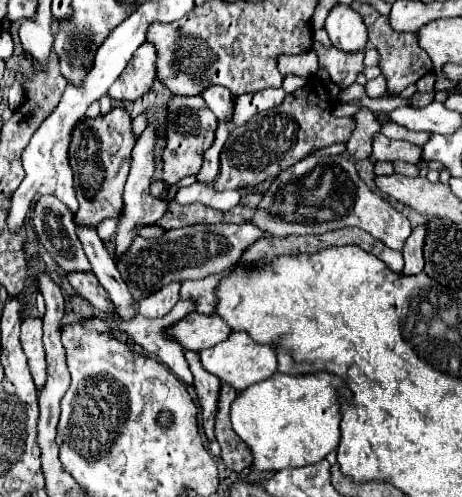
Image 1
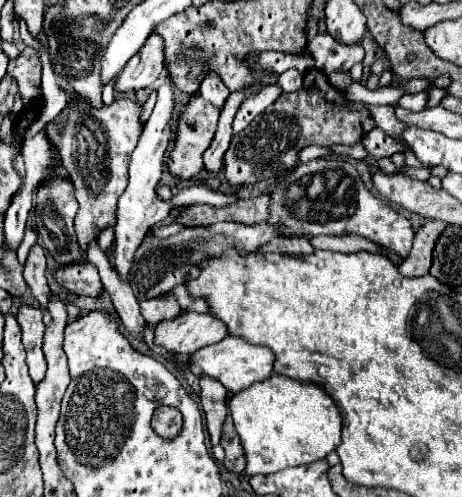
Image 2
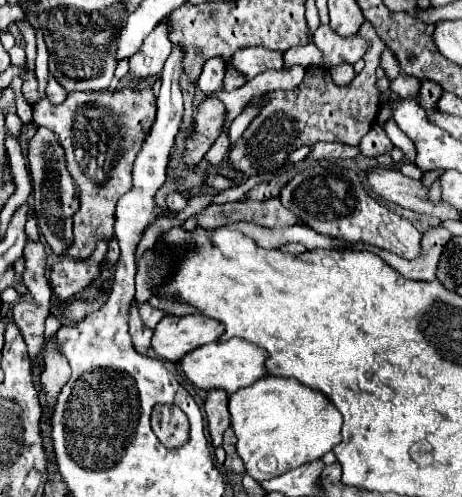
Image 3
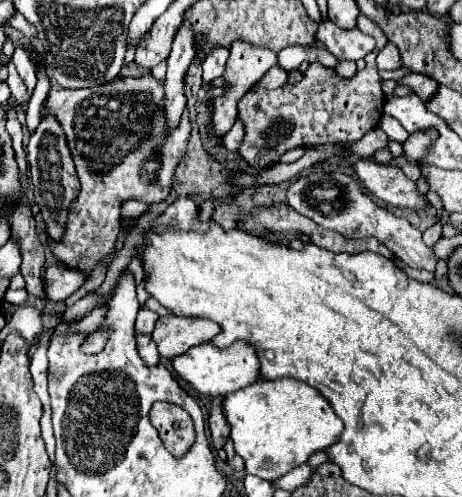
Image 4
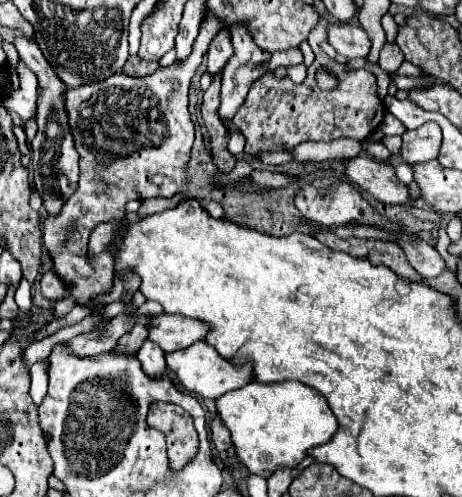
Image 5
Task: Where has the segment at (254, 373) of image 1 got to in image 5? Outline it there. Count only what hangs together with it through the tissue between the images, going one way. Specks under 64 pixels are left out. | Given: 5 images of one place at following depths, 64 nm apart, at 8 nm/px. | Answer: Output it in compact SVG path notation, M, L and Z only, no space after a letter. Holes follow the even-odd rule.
M198 340L194 342L192 346L184 348L184 350L176 350L176 352L170 352L166 354L166 364L170 368L172 374L176 374L176 378L180 380L180 384L200 396L200 398L208 398L208 400L216 400L218 396L230 392L230 390L238 390L240 386L246 386L248 382L252 382L252 366L250 364L244 364L242 368L236 368L232 366L232 362L224 360L216 348L212 348L210 344Z

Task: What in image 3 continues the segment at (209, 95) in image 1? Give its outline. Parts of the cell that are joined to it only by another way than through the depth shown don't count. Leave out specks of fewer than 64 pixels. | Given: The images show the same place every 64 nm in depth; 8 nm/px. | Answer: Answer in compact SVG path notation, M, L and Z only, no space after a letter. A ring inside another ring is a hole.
M214 56L210 60L206 60L206 64L202 66L202 74L198 80L198 88L208 96L212 92L218 92L222 88L222 78L226 74L224 68L224 60L222 56Z

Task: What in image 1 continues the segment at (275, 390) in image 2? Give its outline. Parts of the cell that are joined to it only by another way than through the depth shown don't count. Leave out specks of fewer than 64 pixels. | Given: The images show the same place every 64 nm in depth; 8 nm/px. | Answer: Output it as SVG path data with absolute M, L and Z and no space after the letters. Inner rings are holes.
M276 372L268 380L242 390L230 408L232 428L252 452L252 472L272 472L292 466L308 466L324 460L340 442L338 394L350 398L348 388L334 374L288 376Z

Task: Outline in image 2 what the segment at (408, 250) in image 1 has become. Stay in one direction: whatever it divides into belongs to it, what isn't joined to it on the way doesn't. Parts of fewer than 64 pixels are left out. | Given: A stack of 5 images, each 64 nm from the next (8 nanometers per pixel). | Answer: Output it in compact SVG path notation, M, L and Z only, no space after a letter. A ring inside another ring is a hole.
M428 220L416 232L410 256L398 264L402 276L426 276L430 272L432 252L442 232L444 232L444 224L438 220Z

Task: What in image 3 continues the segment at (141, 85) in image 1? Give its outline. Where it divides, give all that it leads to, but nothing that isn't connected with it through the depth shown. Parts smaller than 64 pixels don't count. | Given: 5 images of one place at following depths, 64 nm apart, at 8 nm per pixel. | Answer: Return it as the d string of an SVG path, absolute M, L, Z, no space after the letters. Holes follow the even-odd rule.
M170 18L160 20L160 24L150 32L142 48L130 56L130 72L134 76L148 78L148 76L158 76L160 70L164 68L164 62L172 50L172 42L168 38L170 32Z

